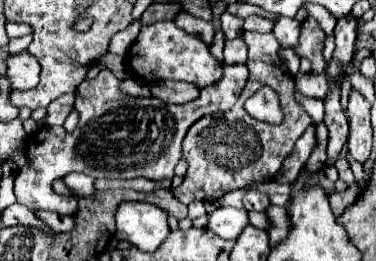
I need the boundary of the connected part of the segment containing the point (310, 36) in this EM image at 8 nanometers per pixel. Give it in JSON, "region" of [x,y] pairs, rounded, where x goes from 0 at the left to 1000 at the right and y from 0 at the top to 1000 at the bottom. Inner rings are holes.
{"region":[[[824,65],[824,73],[814,73],[803,88],[798,149],[793,149],[793,172],[782,180],[782,195],[787,195],[793,218],[824,226],[824,241],[830,241],[830,272],[824,280],[835,280],[835,287],[862,280],[862,264],[867,264],[867,234],[856,218],[862,149],[867,149],[867,126],[851,111],[840,73]]]}

